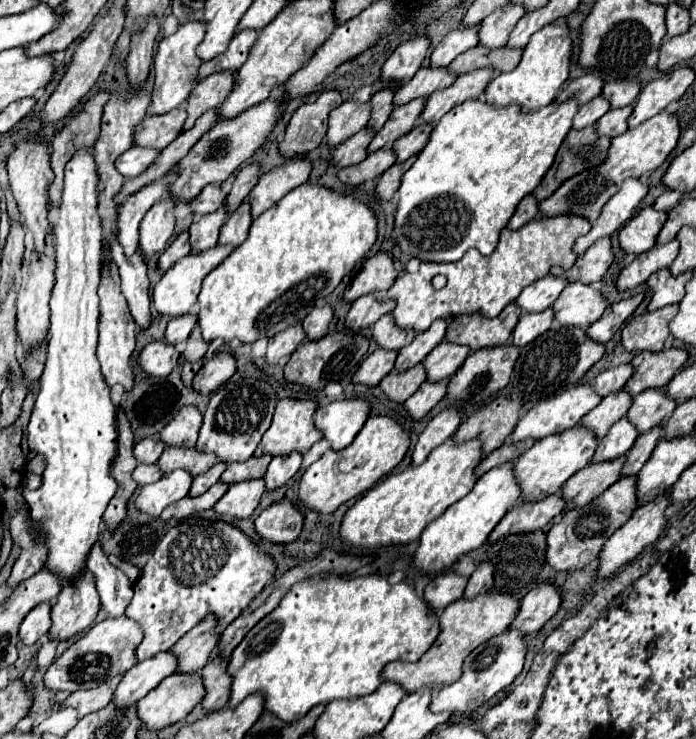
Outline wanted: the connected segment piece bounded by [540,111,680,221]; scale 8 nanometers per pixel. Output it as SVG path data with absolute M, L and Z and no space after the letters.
M660 111L658 115L650 117L642 125L628 129L624 135L618 135L616 139L612 139L608 159L600 167L584 171L564 181L552 197L540 203L540 213L546 217L552 217L552 215L562 215L572 211L574 215L582 215L590 221L596 221L604 203L620 189L626 177L646 177L666 161L666 157L672 153L672 149L678 143L678 135L680 135L680 123L676 115L668 111Z

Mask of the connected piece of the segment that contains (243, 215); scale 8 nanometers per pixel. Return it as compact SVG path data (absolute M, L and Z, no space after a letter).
M244 201L236 211L230 213L228 221L224 223L222 231L220 231L220 241L218 243L230 243L234 247L238 247L246 237L248 237L248 231L250 231L250 225L252 225L252 213L250 213L250 205L248 201Z

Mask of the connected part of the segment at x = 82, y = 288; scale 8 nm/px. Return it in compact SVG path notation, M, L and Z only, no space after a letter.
M78 149L72 159L66 163L66 171L64 171L64 191L62 191L62 203L58 209L58 217L54 221L54 241L56 241L56 283L52 289L52 299L50 299L50 343L48 343L48 359L46 359L46 367L40 379L40 391L34 403L34 411L32 411L32 419L28 425L28 445L30 451L40 453L46 457L46 469L42 475L42 487L36 491L30 491L23 486L19 486L19 492L24 495L24 499L28 499L30 507L32 507L32 519L38 523L38 527L42 527L46 531L46 545L48 545L48 561L46 567L54 573L60 573L64 579L74 579L78 573L84 571L84 561L86 555L90 551L90 547L96 543L98 533L100 533L100 521L102 521L102 513L106 511L110 499L116 493L116 481L110 477L112 473L112 463L118 455L118 423L116 423L116 407L110 401L110 387L104 383L104 377L100 373L100 365L96 359L96 343L98 343L98 319L100 319L100 299L98 299L98 285L100 285L100 253L102 253L102 227L100 227L100 215L96 215L96 191L98 191L98 171L96 171L96 163L94 163L94 151L92 149Z

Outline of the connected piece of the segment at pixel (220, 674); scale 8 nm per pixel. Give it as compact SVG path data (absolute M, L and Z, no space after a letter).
M214 653L206 667L202 669L202 677L206 687L206 697L200 703L202 709L206 713L222 709L228 703L232 685L232 675L228 675L228 659L222 657L220 653Z

